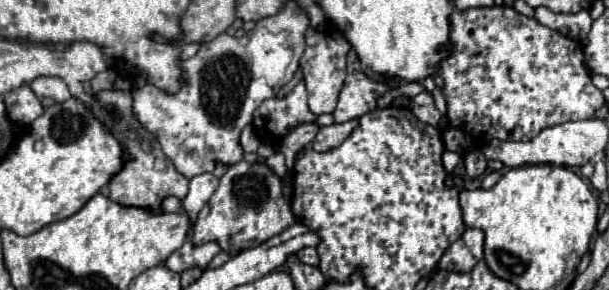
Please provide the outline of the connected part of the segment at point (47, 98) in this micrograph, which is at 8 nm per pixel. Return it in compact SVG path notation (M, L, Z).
M39 76L39 78L29 82L29 88L41 100L43 108L47 108L47 106L51 106L55 102L63 102L63 100L71 98L67 84L57 76Z

